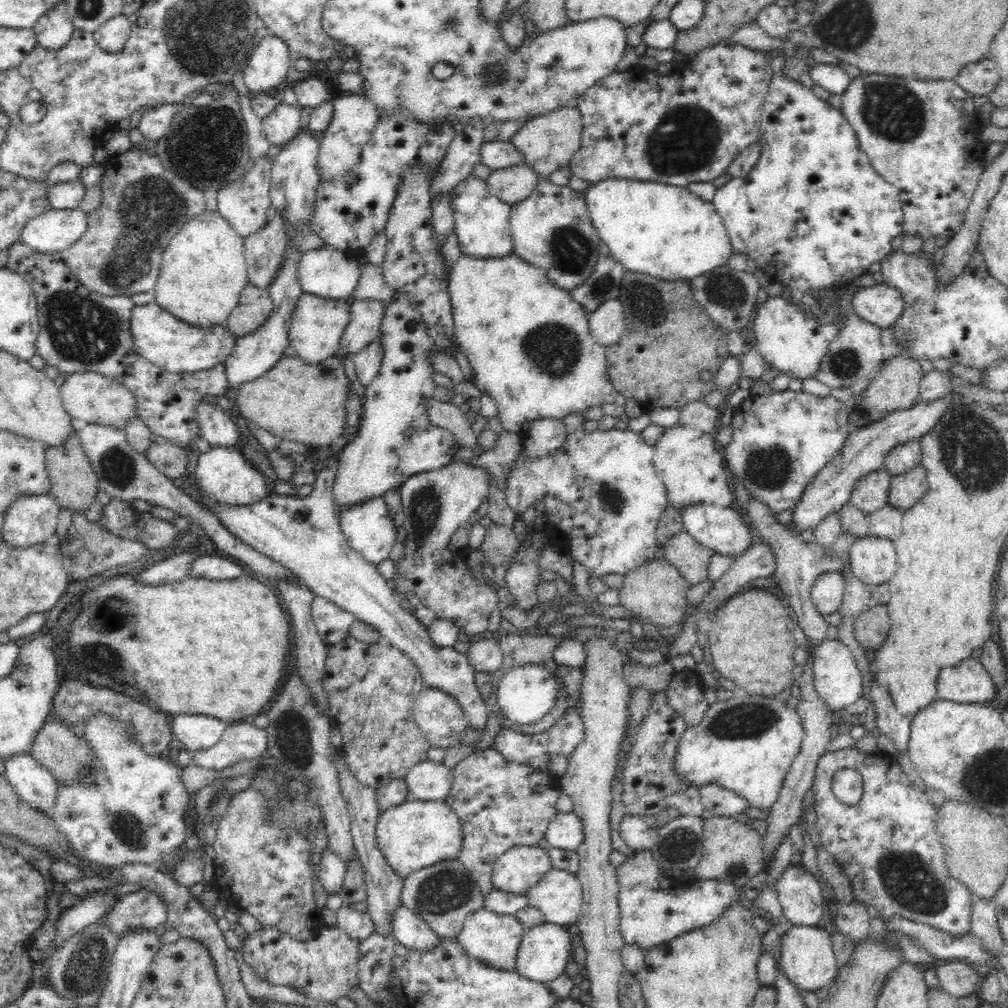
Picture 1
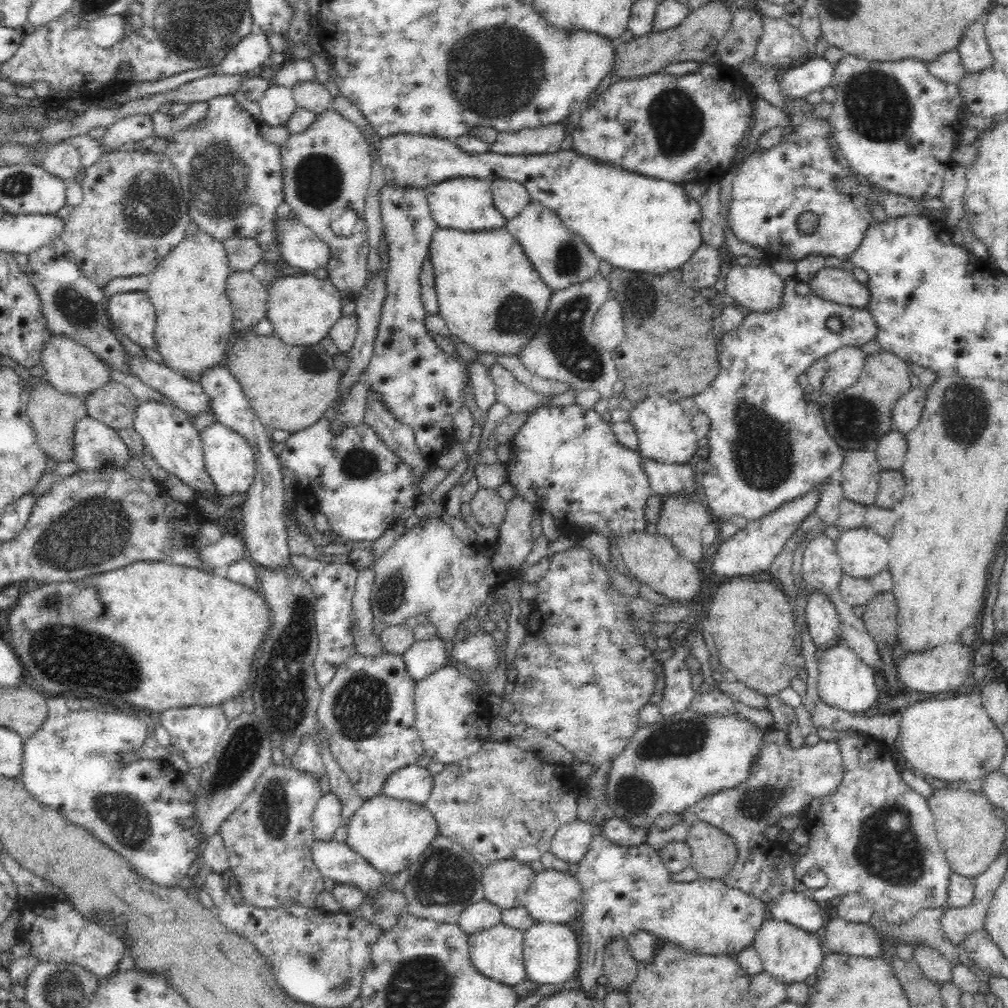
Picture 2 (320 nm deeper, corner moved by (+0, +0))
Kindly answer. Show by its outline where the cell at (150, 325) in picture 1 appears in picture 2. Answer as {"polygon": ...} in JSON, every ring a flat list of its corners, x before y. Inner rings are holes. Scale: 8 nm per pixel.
{"polygon":[[147,291,116,293,107,300,111,322,140,347,154,345,155,310]]}

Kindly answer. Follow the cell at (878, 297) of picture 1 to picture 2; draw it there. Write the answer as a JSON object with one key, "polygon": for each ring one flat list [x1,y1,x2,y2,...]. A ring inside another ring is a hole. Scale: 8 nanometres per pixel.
{"polygon":[[824,266,806,283,809,284,810,292,816,296,838,304,866,309,866,302,870,300,866,284,857,282,853,272,842,267]]}

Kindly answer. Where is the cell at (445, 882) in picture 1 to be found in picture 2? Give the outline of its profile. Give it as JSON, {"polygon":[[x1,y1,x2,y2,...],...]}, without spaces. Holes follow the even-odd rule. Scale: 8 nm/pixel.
{"polygon":[[436,834,418,860,408,868,409,879,402,890,407,898,406,910,416,918,457,923,462,910,485,898,481,881,483,868,459,842]]}

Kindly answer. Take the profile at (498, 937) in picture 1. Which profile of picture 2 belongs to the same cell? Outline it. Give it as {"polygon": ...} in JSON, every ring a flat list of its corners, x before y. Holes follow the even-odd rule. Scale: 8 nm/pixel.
{"polygon":[[501,922,469,936,469,958,472,965,485,978,514,987,527,980,523,960,523,931,510,928]]}

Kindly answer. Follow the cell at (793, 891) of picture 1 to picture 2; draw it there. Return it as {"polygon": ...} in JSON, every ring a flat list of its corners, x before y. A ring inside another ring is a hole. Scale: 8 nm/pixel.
{"polygon":[[788,891,767,904,774,919,783,920,809,933,825,925,826,904,818,903,802,892]]}

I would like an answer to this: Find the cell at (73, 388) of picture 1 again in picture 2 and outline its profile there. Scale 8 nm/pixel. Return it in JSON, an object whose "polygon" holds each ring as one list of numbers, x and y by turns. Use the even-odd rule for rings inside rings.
{"polygon":[[50,334,50,338,46,340,46,344,42,348,40,364,45,370,43,379,54,386,58,392,73,394,83,399,88,392,102,388,108,382,110,376,108,367,101,357,96,356,85,346,78,344,76,340,62,334,58,334,58,336]]}

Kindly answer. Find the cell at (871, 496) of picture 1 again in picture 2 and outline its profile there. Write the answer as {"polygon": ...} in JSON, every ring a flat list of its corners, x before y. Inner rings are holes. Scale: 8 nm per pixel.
{"polygon":[[867,448,845,452,841,466,843,499,862,505,873,505,879,490,880,463,875,452]]}

